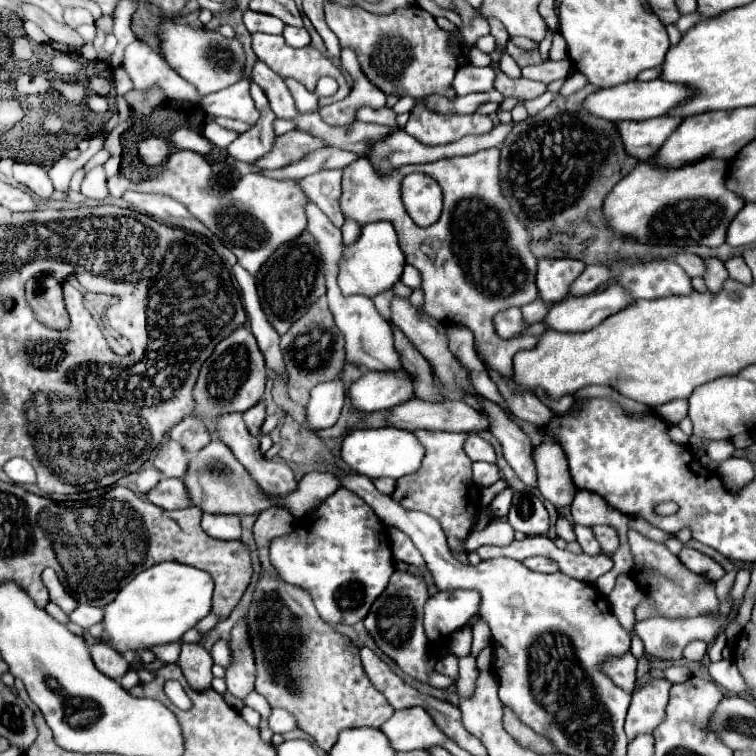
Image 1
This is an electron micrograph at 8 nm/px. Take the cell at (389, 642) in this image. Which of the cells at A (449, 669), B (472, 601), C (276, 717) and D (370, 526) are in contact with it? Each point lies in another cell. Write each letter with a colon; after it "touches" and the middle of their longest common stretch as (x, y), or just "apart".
A: touches (442, 673)
B: touches (423, 626)
C: apart
D: touches (379, 596)

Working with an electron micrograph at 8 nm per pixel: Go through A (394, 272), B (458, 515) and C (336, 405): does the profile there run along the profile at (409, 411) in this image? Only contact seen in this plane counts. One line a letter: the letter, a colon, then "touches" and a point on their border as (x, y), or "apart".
A: apart
B: touches (440, 430)
C: apart

